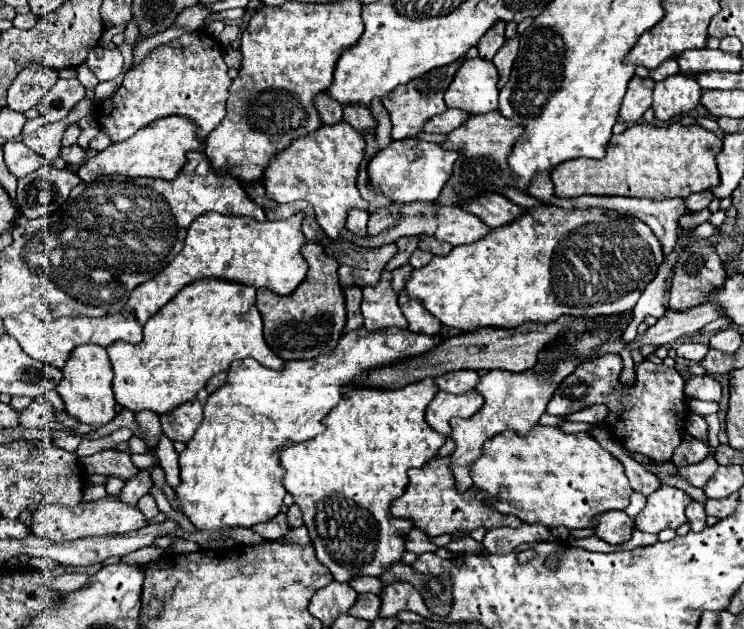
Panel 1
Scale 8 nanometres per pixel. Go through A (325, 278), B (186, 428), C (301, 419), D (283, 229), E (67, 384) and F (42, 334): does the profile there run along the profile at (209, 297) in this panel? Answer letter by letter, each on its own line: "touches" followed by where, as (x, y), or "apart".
A: touches (262, 329)
B: touches (178, 405)
C: touches (258, 362)
D: touches (194, 281)
E: touches (112, 374)
F: touches (128, 341)

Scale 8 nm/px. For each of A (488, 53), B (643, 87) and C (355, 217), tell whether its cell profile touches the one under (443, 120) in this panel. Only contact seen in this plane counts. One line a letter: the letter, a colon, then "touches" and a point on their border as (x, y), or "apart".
A: apart
B: apart
C: apart

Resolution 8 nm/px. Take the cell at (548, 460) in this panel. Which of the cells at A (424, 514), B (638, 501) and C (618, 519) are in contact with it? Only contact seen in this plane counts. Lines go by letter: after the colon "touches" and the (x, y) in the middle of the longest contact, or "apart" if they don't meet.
A: touches (496, 509)
B: touches (629, 501)
C: touches (606, 511)

